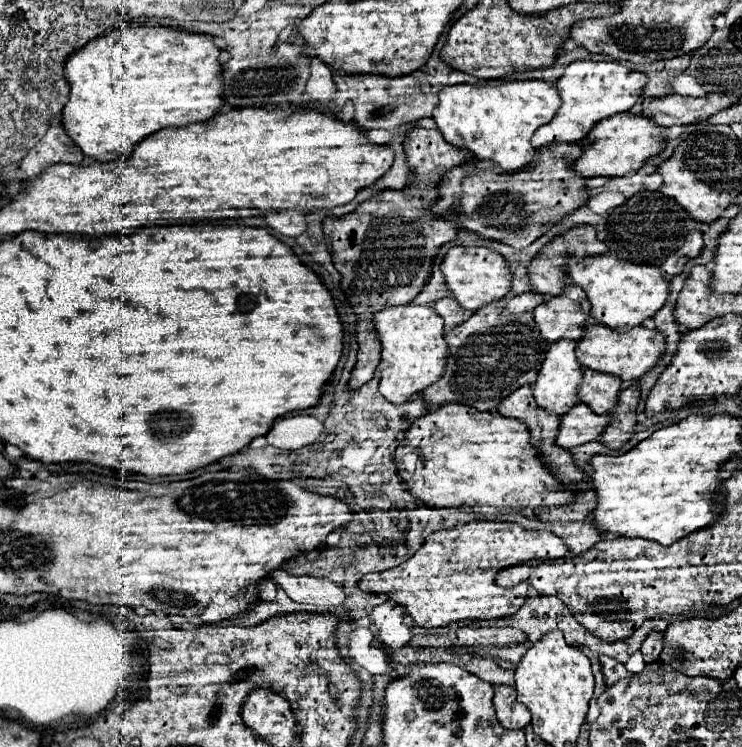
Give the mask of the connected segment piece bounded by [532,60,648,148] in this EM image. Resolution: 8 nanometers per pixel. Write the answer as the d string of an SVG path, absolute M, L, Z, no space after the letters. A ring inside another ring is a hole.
M594 60L572 62L564 70L564 76L556 82L556 88L562 98L562 108L558 110L558 116L554 116L550 124L538 128L538 132L532 136L534 148L542 148L556 142L576 142L576 144L582 142L600 120L632 110L632 106L640 102L640 94L646 82L648 82L646 74L630 70L620 62L594 62Z

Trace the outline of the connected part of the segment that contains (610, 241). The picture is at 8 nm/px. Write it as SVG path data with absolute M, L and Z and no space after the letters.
M638 192L622 206L614 208L608 216L606 230L608 236L604 242L614 256L630 260L634 264L654 264L662 268L666 280L682 274L682 266L688 260L700 256L704 248L700 222L686 214L676 200L660 192Z

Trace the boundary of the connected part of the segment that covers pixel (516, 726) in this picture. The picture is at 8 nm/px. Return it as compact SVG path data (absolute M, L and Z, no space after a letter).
M494 686L494 708L500 724L508 730L522 730L530 724L530 712L518 702L512 686Z

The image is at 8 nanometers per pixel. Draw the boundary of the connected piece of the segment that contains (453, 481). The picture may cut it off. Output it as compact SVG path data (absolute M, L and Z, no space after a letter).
M444 404L438 410L414 420L412 428L406 430L406 438L400 440L394 462L402 466L402 458L414 452L418 454L416 472L408 474L398 468L398 474L406 482L410 494L422 500L430 508L464 508L464 506L496 506L496 508L550 508L574 502L574 494L564 488L564 484L550 472L550 468L540 460L536 448L530 442L528 426L516 418L504 418L500 414L476 412L474 408L462 404Z

